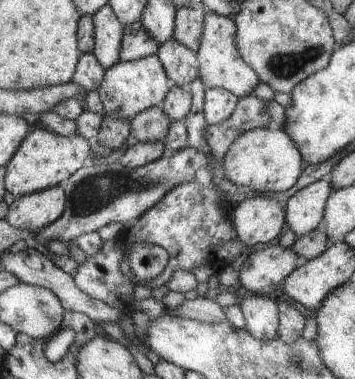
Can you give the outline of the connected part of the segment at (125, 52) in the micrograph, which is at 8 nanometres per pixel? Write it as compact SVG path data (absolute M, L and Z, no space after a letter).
M141 20L123 25L120 61L136 61L157 54L158 42L144 30Z

